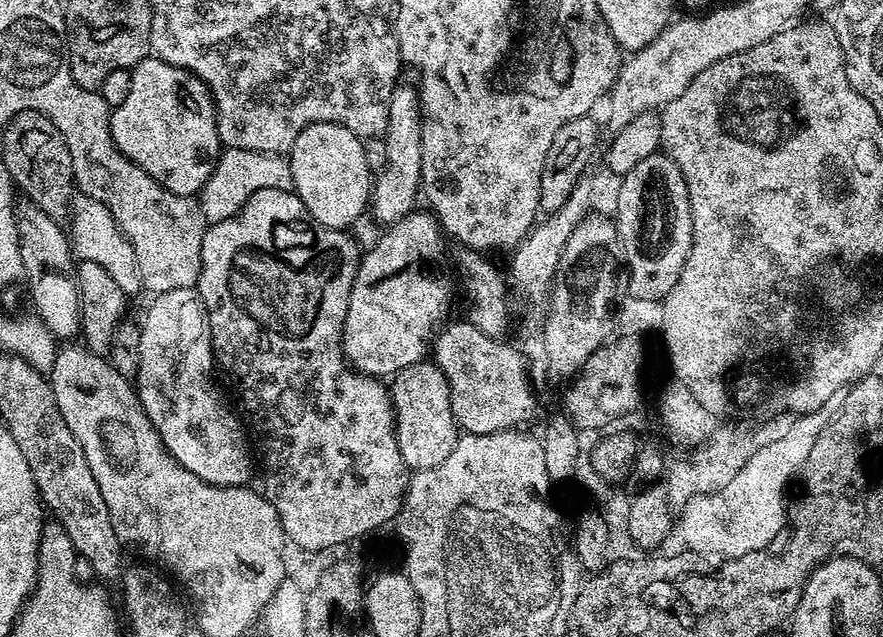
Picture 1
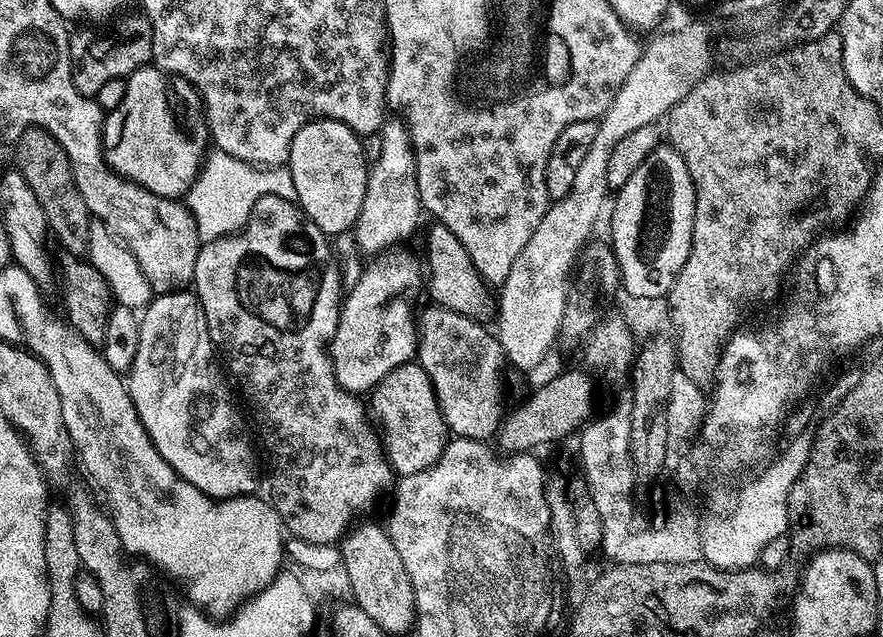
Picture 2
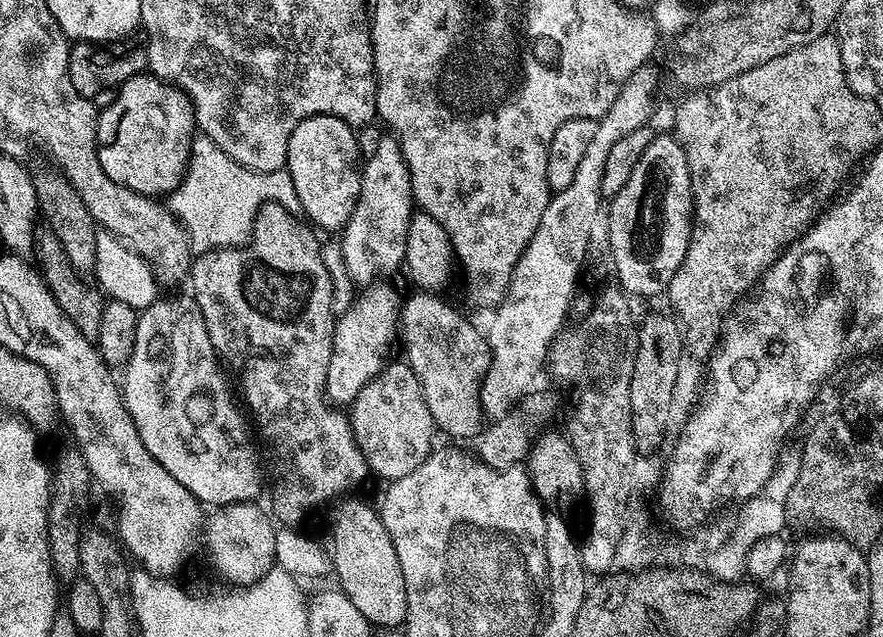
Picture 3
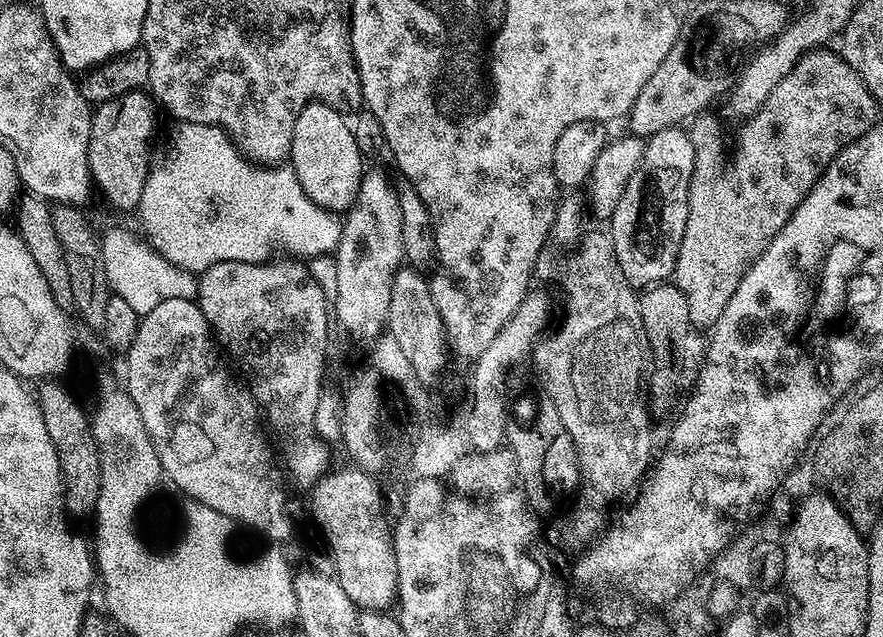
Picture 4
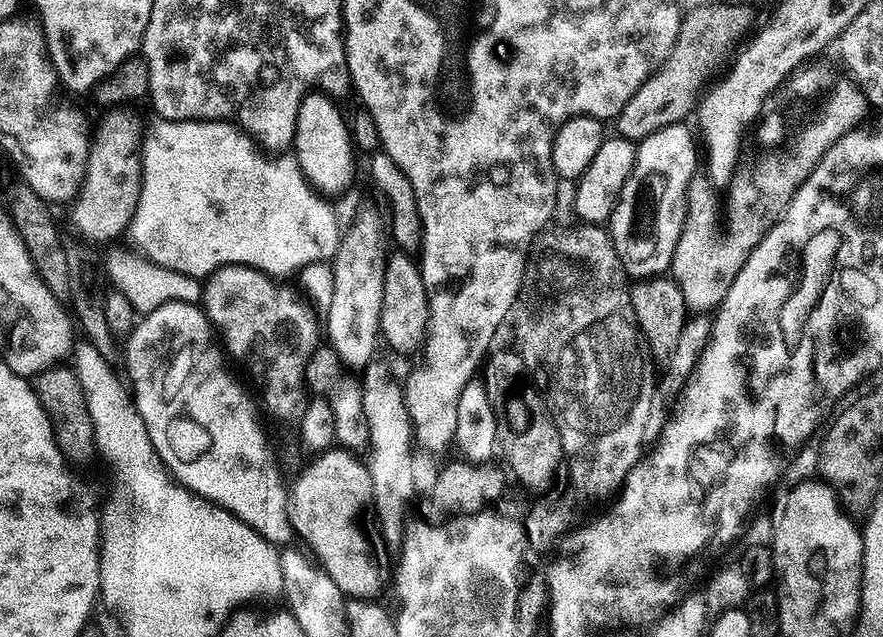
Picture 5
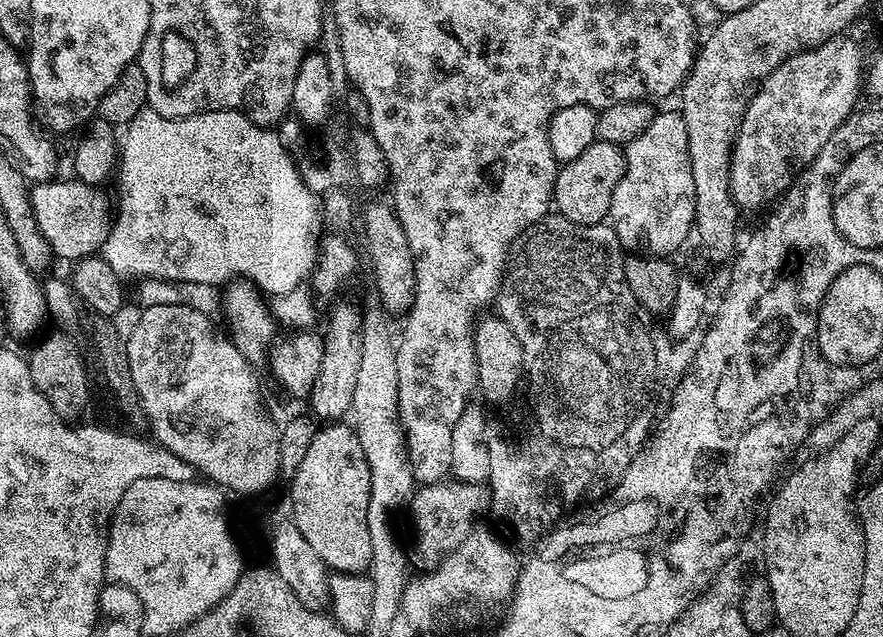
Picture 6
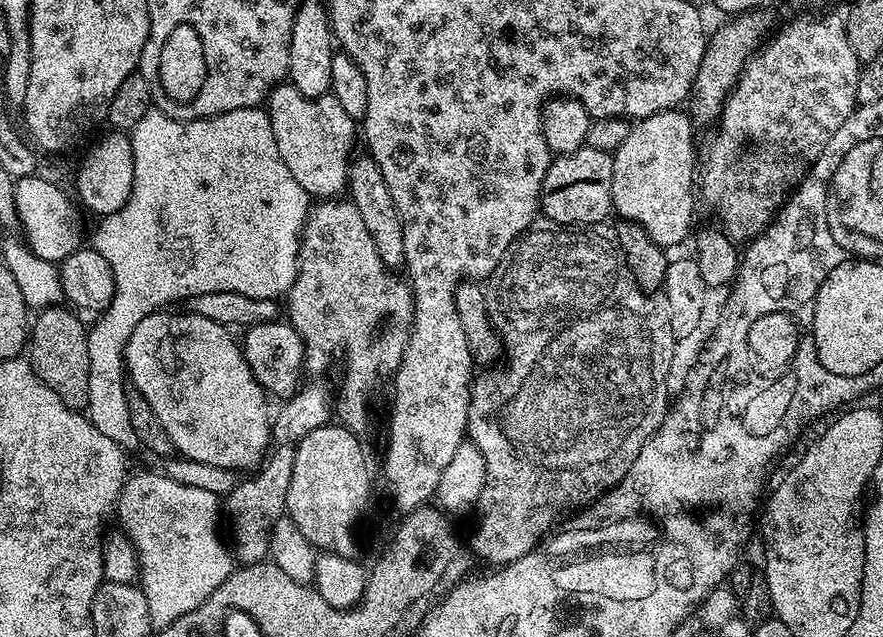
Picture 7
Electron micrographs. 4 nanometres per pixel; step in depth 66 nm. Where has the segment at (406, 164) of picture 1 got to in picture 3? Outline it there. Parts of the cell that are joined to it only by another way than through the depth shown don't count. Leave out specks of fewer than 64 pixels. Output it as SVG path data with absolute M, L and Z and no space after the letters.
M385 134L377 142L372 157L363 161L358 202L342 229L344 268L354 283L367 286L387 277L384 276L387 272L392 272L404 264L406 234L413 211L410 170L395 136Z

